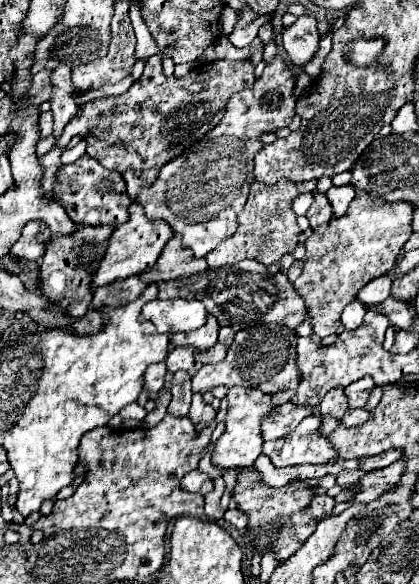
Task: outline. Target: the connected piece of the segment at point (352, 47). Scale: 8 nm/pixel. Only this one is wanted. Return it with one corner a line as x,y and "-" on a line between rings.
359,39
347,45
347,59
353,65
371,65
381,51
383,51
383,39
371,39
371,41

